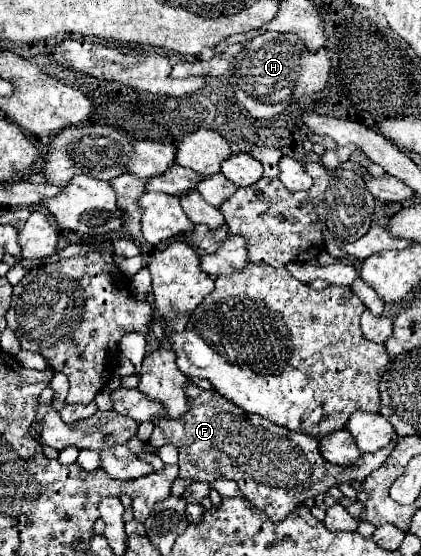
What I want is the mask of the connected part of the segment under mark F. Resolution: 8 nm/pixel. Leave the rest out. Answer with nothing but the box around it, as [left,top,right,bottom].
[150,382,398,522]

